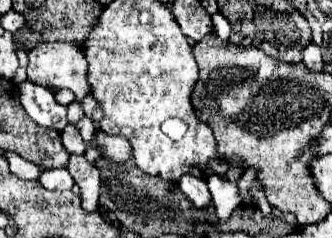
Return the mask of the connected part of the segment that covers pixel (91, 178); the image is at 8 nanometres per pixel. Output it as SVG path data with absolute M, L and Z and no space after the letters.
M71 154L67 170L71 172L73 180L81 188L81 198L83 198L83 208L85 210L97 210L97 196L99 196L99 172L97 168L87 162L83 156Z

